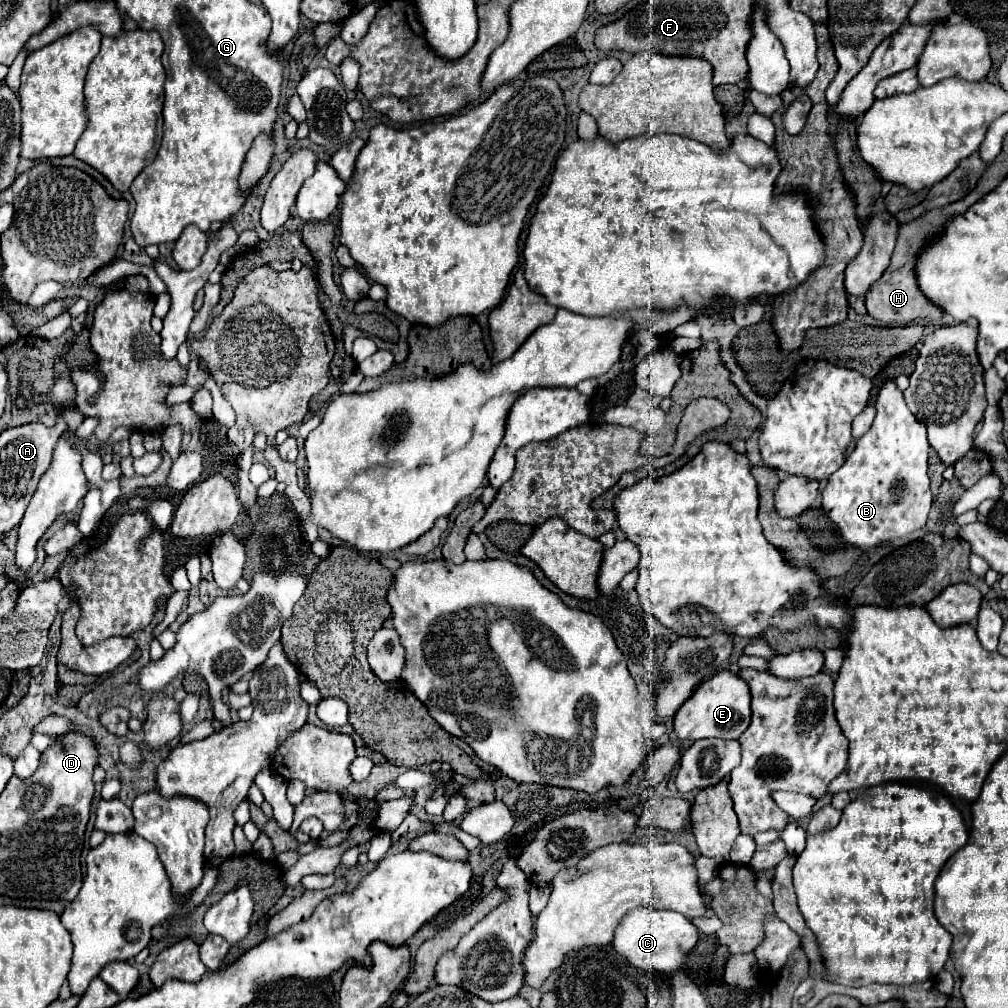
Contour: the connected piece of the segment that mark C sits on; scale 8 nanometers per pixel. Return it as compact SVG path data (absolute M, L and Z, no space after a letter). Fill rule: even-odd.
M643 906L629 912L619 922L619 928L615 930L613 938L613 948L637 968L671 974L685 964L687 954L695 948L697 942L699 942L699 930L693 926L693 922L687 916L671 910L653 910Z

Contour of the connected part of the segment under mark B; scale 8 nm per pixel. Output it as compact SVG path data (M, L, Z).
M887 380L875 400L875 422L865 436L861 436L853 448L853 452L845 458L843 466L829 476L829 482L823 490L823 510L825 514L839 526L841 536L847 544L853 544L861 550L873 548L885 540L905 536L917 528L923 528L927 522L927 514L931 510L933 494L929 490L929 440L925 424L911 414L905 404L903 392L897 388L895 380Z

